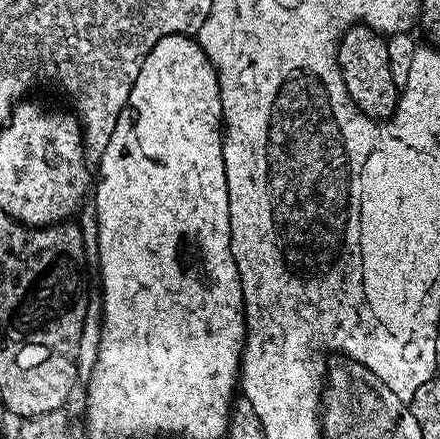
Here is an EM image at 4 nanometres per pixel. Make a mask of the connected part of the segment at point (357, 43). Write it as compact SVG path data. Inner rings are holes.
M353 25L347 33L338 40L338 66L342 68L342 78L346 84L348 95L354 101L354 106L364 115L375 119L389 119L398 106L400 86L392 79L392 71L388 67L387 38L377 28L369 29L367 25Z

